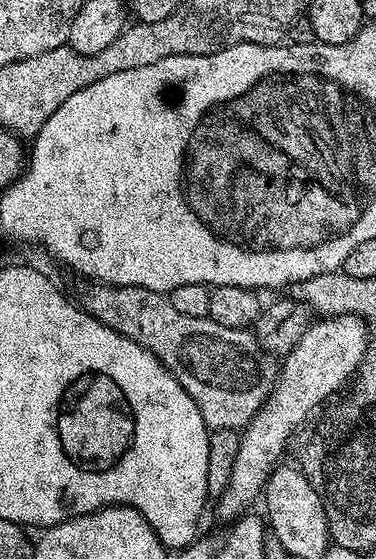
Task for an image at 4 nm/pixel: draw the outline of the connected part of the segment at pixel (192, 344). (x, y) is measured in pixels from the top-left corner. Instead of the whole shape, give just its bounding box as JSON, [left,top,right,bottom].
[84,284,279,432]

